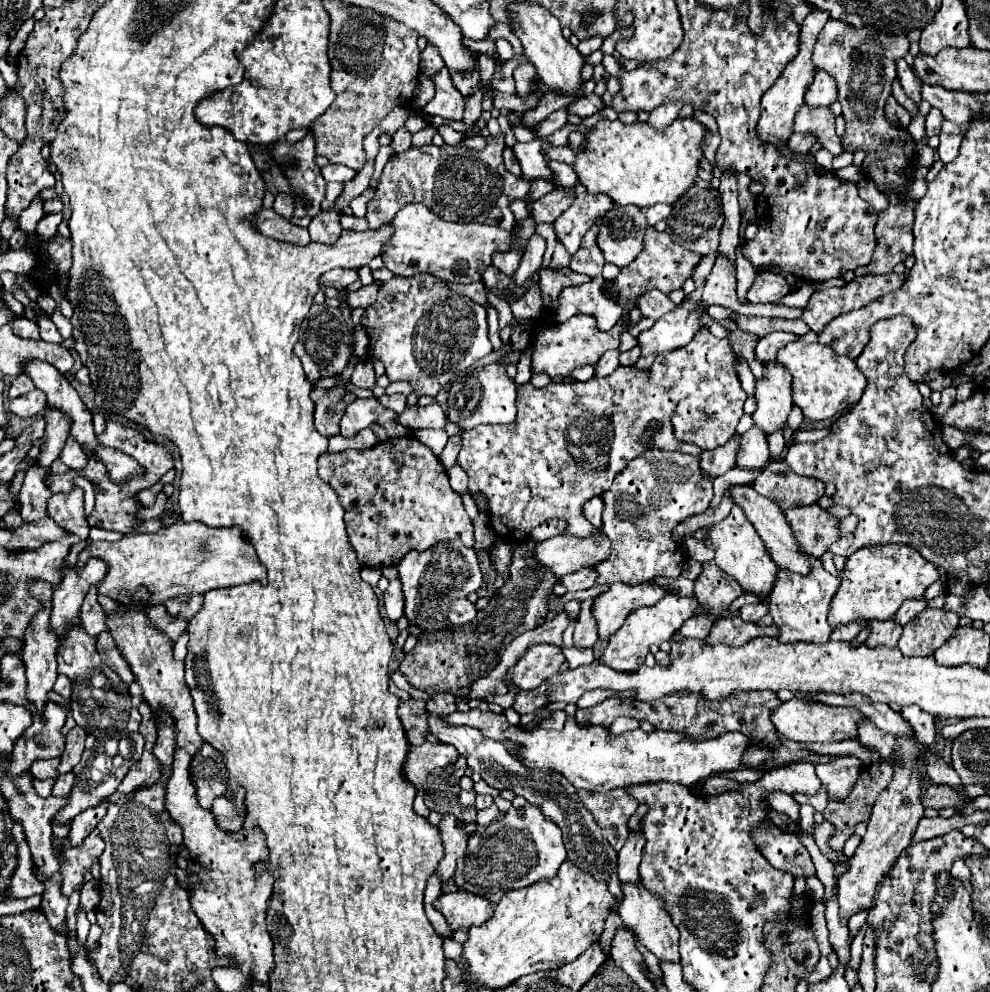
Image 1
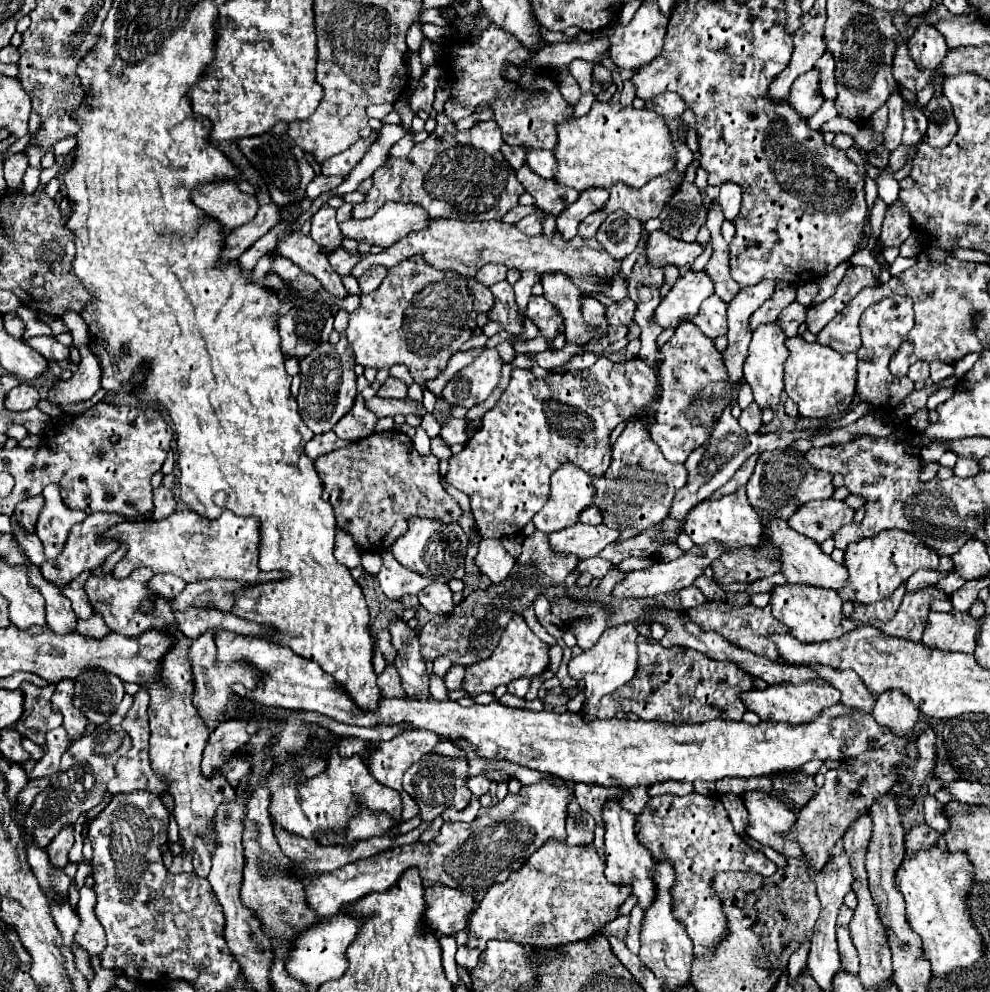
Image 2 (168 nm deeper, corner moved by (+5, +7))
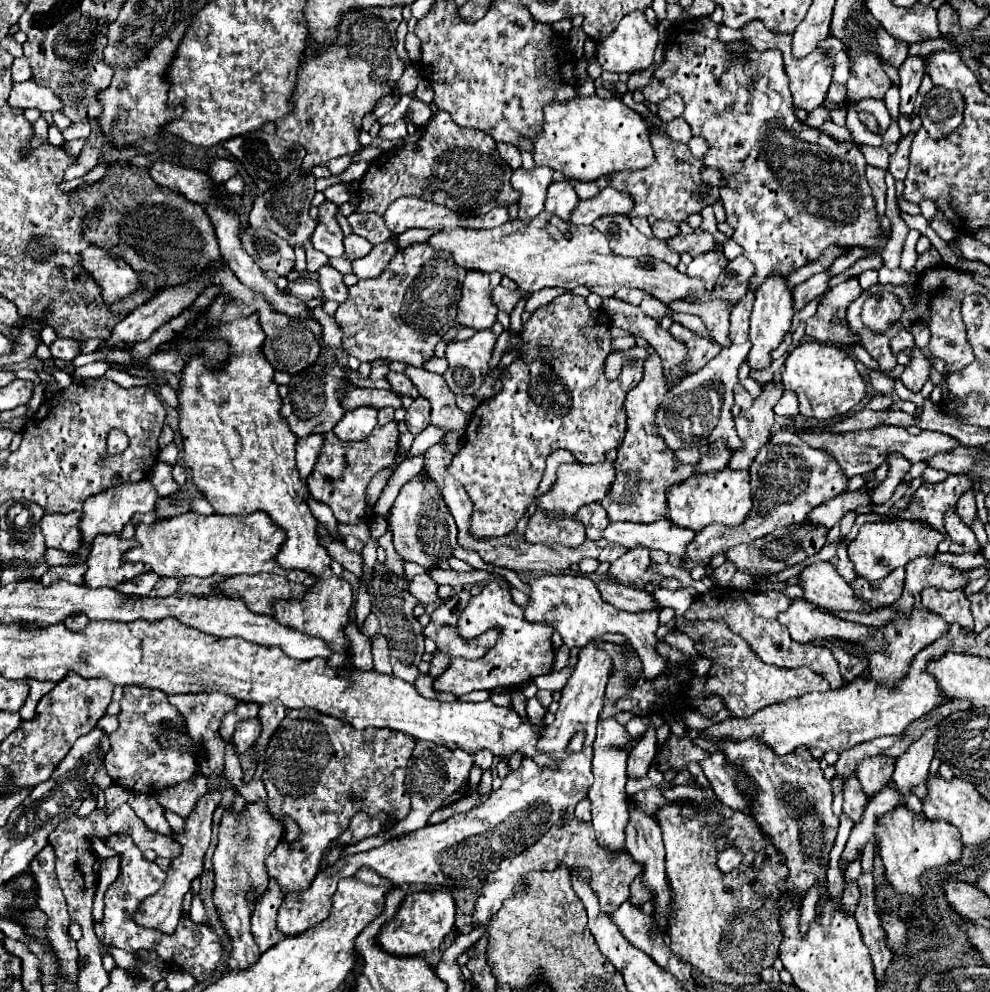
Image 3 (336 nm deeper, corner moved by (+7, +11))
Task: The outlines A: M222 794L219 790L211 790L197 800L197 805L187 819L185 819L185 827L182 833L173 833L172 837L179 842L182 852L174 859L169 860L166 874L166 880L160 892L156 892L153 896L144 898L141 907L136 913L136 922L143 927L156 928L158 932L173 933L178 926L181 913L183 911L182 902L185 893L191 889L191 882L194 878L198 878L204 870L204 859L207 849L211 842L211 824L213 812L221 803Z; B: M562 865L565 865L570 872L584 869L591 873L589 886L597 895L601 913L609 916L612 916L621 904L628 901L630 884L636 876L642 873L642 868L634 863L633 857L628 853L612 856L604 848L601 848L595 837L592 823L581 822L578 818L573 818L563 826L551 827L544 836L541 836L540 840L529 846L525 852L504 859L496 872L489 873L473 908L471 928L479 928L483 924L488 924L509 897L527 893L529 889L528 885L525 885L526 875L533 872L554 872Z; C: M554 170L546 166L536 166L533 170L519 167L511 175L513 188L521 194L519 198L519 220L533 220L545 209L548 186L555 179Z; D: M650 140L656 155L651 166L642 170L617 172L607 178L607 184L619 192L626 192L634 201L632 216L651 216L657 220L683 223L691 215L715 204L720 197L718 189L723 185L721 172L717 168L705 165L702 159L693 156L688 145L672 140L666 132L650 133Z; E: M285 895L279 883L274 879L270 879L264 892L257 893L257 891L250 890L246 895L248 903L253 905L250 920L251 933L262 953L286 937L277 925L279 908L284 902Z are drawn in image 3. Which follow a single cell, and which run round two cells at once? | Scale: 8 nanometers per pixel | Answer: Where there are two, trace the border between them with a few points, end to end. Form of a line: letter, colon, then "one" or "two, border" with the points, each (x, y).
A: one
B: one
C: one
D: one
E: one

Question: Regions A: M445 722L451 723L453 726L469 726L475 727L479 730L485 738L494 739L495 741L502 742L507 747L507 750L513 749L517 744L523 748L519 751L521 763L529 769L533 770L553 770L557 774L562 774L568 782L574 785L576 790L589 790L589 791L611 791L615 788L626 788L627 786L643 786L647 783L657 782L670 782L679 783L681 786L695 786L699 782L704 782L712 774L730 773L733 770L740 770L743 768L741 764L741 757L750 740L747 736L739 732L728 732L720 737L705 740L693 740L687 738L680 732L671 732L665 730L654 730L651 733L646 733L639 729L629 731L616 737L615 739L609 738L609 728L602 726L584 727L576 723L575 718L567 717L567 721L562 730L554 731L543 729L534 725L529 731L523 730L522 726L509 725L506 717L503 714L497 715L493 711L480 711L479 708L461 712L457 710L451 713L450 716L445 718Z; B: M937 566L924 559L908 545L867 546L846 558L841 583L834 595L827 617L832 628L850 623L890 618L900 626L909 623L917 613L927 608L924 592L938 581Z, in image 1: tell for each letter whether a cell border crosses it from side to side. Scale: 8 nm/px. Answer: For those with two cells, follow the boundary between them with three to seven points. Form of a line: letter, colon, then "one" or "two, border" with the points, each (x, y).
A: one
B: two, border (923, 598), (906, 600), (891, 618)

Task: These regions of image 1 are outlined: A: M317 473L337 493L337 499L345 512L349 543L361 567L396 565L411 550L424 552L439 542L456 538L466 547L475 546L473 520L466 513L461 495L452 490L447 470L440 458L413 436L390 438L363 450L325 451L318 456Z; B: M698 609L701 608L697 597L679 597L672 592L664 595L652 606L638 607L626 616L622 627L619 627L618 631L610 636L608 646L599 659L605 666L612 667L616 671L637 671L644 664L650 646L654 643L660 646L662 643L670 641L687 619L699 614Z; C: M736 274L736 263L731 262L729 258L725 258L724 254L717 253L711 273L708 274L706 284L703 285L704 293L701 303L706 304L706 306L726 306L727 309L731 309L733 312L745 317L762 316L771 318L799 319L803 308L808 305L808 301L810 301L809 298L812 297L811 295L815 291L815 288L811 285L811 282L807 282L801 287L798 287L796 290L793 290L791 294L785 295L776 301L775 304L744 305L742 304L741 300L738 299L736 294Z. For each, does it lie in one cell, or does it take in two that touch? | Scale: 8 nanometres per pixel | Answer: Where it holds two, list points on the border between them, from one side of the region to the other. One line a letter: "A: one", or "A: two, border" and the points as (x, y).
A: one
B: one
C: two, border (775, 304), (778, 303), (802, 309)

